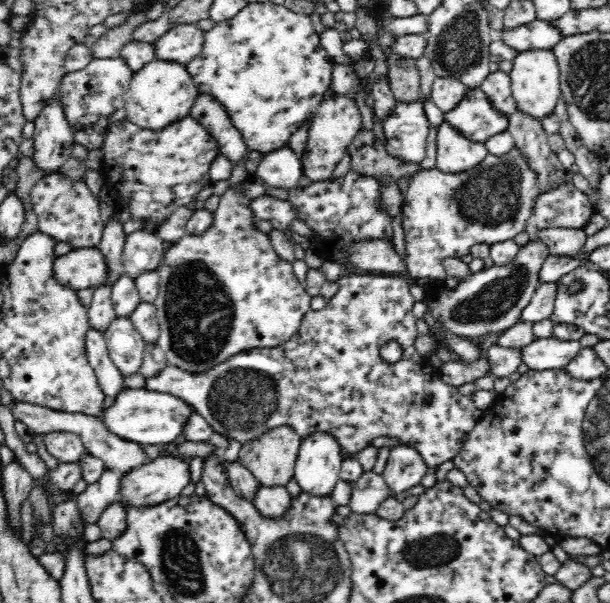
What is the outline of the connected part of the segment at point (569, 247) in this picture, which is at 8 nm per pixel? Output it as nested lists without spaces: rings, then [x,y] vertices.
[[[550,228],[538,230],[539,238],[548,245],[550,254],[560,256],[574,256],[586,240],[583,228]]]

